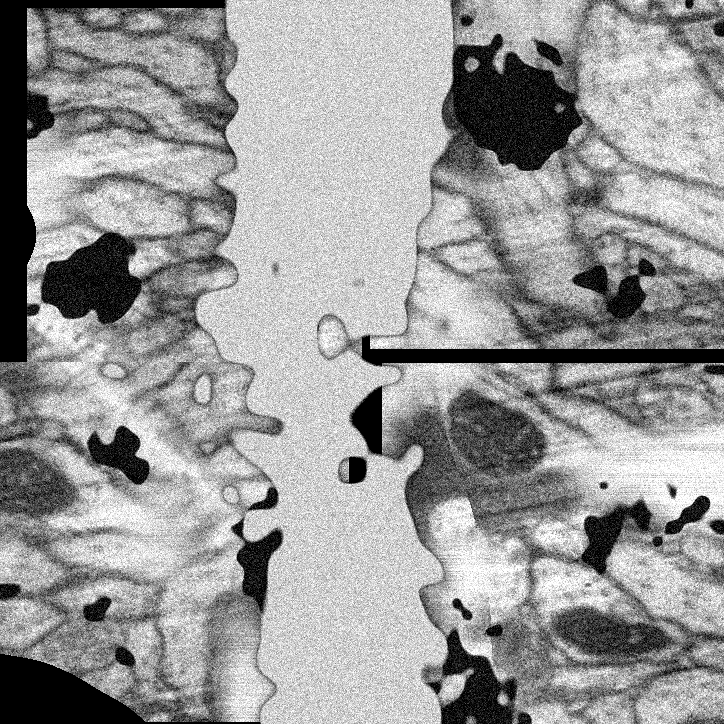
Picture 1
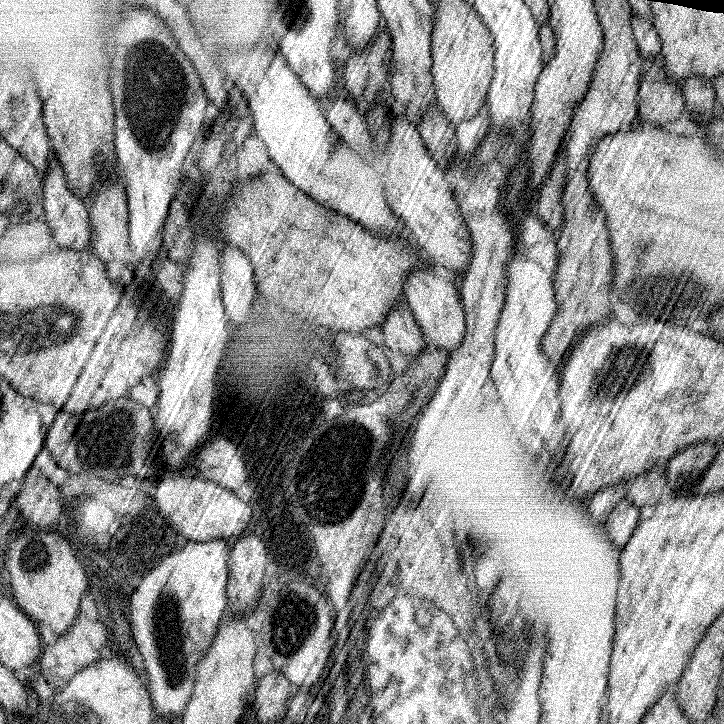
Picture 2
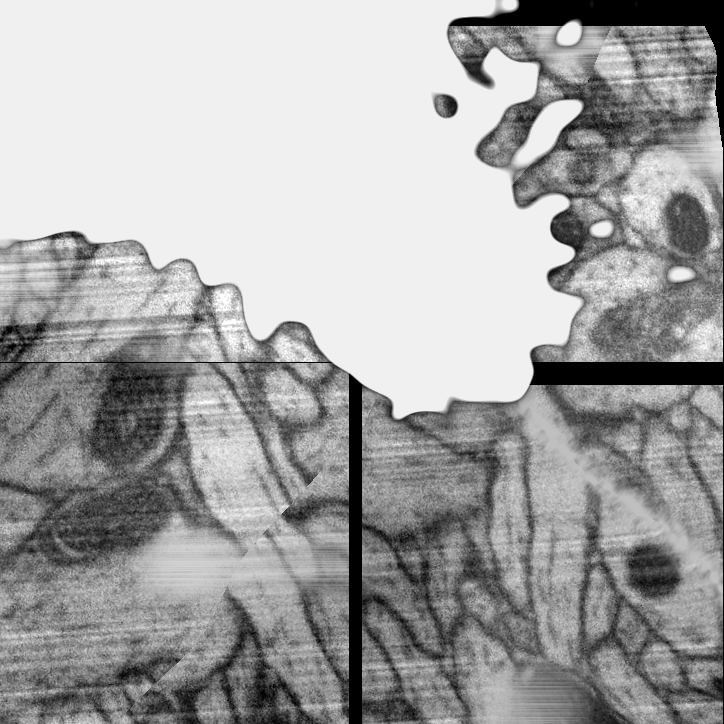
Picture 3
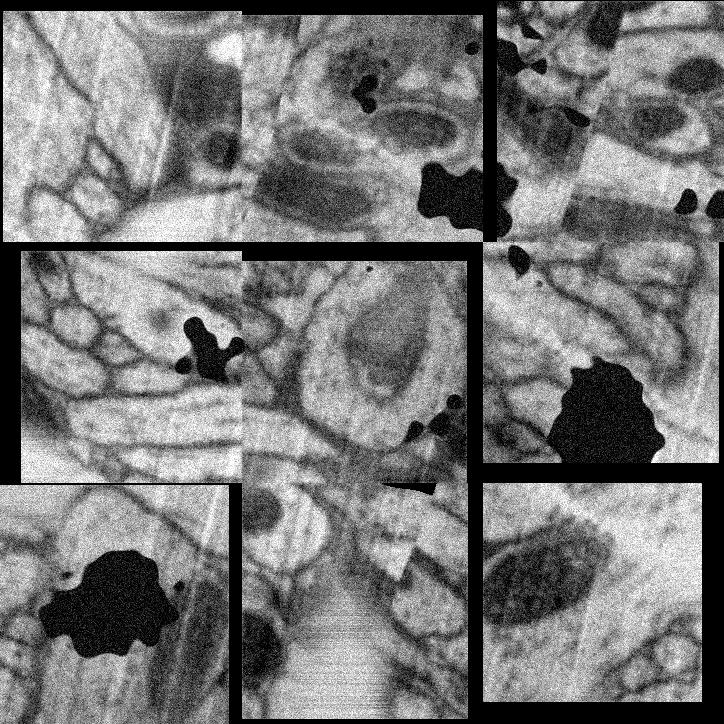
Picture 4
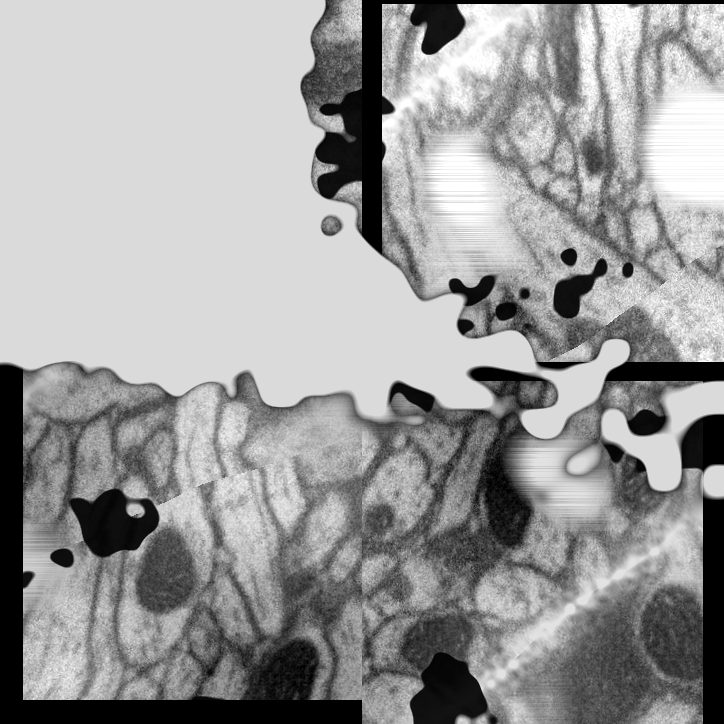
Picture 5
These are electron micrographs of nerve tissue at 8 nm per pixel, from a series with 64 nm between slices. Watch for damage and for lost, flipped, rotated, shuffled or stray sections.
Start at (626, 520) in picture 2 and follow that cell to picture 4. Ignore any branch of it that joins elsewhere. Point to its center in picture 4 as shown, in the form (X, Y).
(674, 654)

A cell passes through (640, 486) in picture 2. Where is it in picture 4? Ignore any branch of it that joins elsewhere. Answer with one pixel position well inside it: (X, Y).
(634, 676)

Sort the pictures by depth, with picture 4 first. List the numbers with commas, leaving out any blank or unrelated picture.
4, 3, 5, 1, 2

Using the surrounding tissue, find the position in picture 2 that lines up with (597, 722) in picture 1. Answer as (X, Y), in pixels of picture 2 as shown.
(76, 632)

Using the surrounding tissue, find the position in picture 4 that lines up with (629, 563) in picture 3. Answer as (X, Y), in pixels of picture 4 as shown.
(173, 349)

